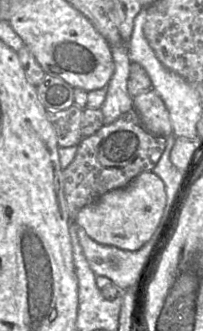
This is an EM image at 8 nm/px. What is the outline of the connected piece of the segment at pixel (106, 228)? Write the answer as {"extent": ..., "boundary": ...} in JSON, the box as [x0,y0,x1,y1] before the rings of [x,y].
{"extent":[72,171,166,251],"boundary":[[[152,171],[139,174],[127,186],[102,195],[83,207],[72,223],[82,227],[88,236],[103,245],[127,251],[137,251],[150,240],[156,231],[166,206],[164,182]]]}

